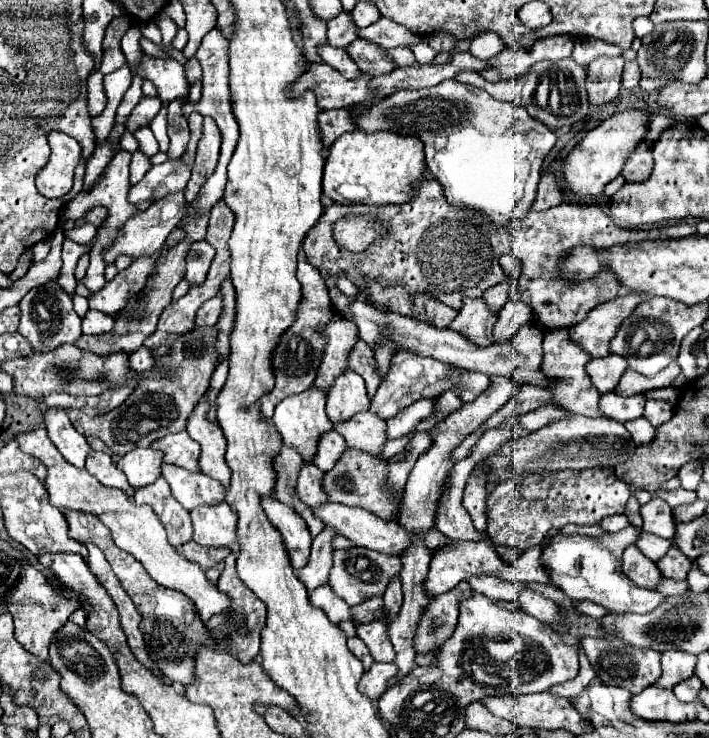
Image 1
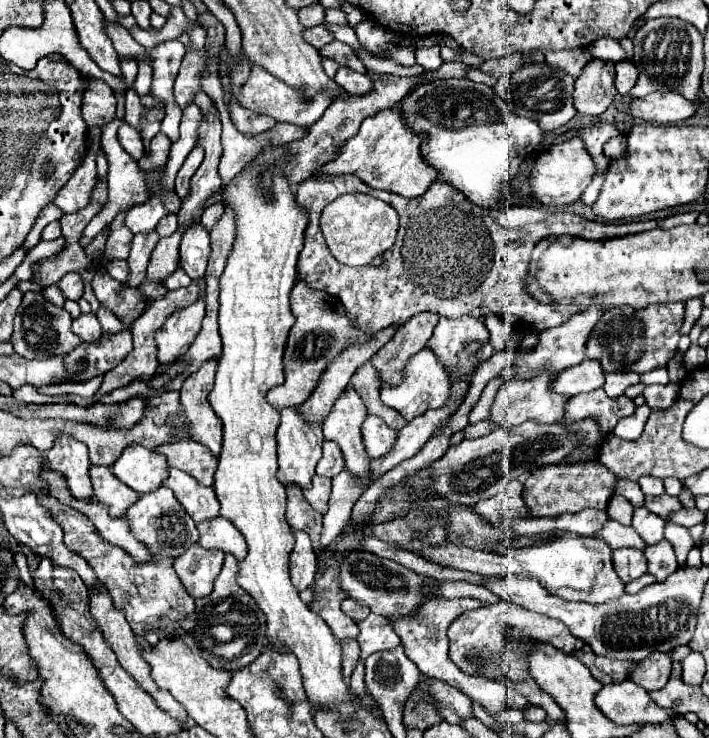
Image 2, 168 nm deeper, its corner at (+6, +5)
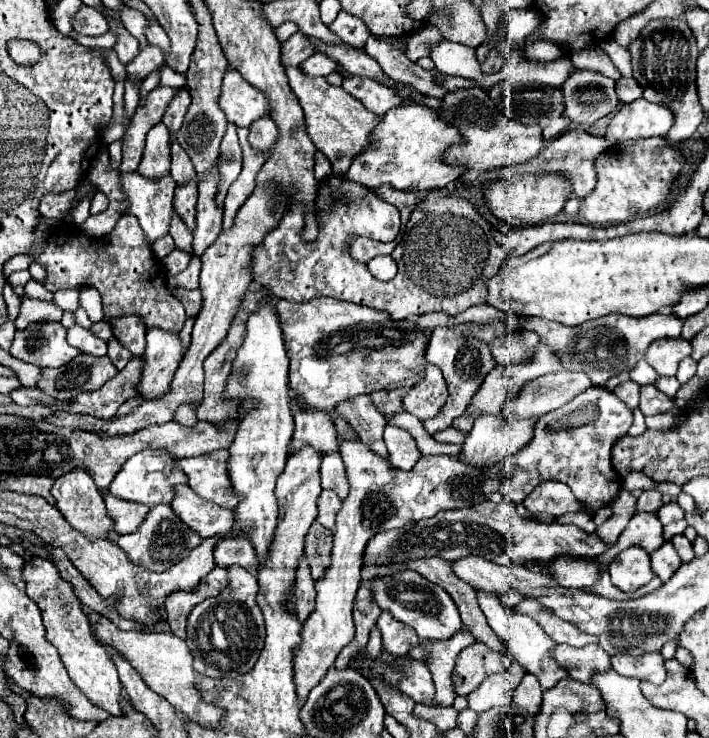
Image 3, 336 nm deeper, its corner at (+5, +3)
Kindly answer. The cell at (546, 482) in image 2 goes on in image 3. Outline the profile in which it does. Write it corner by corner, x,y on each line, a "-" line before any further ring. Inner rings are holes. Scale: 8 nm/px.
544,480
534,488
526,500
524,506
528,512
548,512
552,516
560,516
564,512
582,510
580,500
574,498
570,486
558,480

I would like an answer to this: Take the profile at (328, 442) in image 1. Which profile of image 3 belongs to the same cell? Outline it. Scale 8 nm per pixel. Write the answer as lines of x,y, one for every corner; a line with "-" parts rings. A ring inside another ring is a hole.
338,452
324,454
320,472
322,472
322,488
330,488
340,498
346,498
346,468
342,466
342,458

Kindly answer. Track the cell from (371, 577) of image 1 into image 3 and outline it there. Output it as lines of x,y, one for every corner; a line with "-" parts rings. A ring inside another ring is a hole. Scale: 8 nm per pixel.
400,570
400,572
394,572
392,576
378,576
368,582
374,594
374,602
382,610
390,612
398,622
414,628
418,638
442,640
462,628
458,608
450,598
450,594
446,594
446,590
440,588
438,584
422,578
422,574
418,574
416,570

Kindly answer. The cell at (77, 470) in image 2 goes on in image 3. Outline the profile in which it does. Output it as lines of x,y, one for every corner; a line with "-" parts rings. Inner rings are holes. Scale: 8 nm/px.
82,466
56,478
56,482
52,486
52,496
56,498
56,506
64,514
64,518
72,526
76,526
76,530
86,534
88,538
106,538
108,532
112,530
112,520
106,514
106,506
104,506
104,500
100,496
100,490
94,484
92,476

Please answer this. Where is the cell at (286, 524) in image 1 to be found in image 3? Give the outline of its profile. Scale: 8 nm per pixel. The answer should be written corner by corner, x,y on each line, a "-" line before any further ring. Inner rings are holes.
306,556
300,558
298,568
296,568
294,594
296,594
298,620
304,622
304,620
310,616
310,610
314,610
314,580
312,580
312,576
310,576
310,566
308,566

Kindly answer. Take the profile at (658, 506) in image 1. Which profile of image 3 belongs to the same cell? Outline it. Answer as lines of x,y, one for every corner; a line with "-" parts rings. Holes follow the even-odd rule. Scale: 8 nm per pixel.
636,512
634,518
624,528
624,532
620,534
618,542
604,554
595,556
594,560
608,565
618,555
618,550
624,550
628,546
638,546
650,554
658,550
662,544
664,544
664,534
662,534
662,524
658,522
656,514
654,512

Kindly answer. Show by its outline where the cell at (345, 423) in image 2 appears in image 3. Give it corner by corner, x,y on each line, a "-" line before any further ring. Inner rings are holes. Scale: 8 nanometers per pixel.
358,436
342,438
338,444
338,452
346,466
350,492
342,502
340,512
336,514
336,532
330,566
324,570
324,576
316,580
316,608
302,626
302,646
298,646
298,654
294,654
294,678
302,702
306,700
308,692
322,680
322,676
334,666
338,652
354,640
352,604
356,598
356,590
360,586
362,558
370,538
374,538
380,530
402,528
410,522
430,518
440,510
476,506
488,500
492,492
498,492
504,482
502,462
486,468
466,464
458,456
438,454
422,456
412,470
400,472
390,468
386,460
374,454
370,446
362,442

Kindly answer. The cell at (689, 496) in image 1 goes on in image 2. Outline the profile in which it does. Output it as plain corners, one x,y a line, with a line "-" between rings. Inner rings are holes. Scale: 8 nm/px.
641,476
639,484
641,484
641,490
643,490
645,494
653,494
653,496
659,496
659,494
663,494
663,492
665,492
665,490
663,490
663,480
661,480
661,478

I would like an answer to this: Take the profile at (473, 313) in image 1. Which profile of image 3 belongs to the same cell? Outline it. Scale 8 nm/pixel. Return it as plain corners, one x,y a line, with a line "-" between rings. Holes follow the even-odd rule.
466,322
466,324
456,324
456,326
438,326
430,334
430,344
428,344
428,350
426,350
426,360
436,364
442,370
444,380
448,384
448,392
450,392
450,396
448,396
446,404
442,406
442,410
434,418
422,422
424,430
430,436
434,436
436,432
448,428
454,422
454,418
464,414
468,402
472,400
472,396
480,388
486,372
490,372
496,366
496,360
494,360
494,356
490,352
490,344
480,340
480,338
476,338
472,334
476,330
480,330
480,326
476,322

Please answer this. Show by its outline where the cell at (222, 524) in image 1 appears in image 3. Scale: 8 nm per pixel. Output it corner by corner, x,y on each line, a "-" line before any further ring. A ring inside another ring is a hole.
230,536
222,538
214,546
214,560
220,566
232,566
238,564
246,568
252,574
258,574
258,562
254,562
254,548
250,546
250,540
244,536

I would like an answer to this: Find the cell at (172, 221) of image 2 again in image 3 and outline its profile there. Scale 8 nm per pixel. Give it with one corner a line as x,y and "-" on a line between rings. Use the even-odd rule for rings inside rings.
166,234
166,236
160,238
160,240
156,240
154,246
152,246
152,250
154,250
154,254
156,254
158,258
164,258
166,254
170,254
172,248
174,248
174,240
172,240
170,234

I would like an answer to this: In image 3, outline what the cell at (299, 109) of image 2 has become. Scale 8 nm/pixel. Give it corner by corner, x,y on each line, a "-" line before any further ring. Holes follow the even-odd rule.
226,70
226,78
222,82
220,106
226,118
236,126
250,126
258,118
270,114
268,94
248,84
236,70

